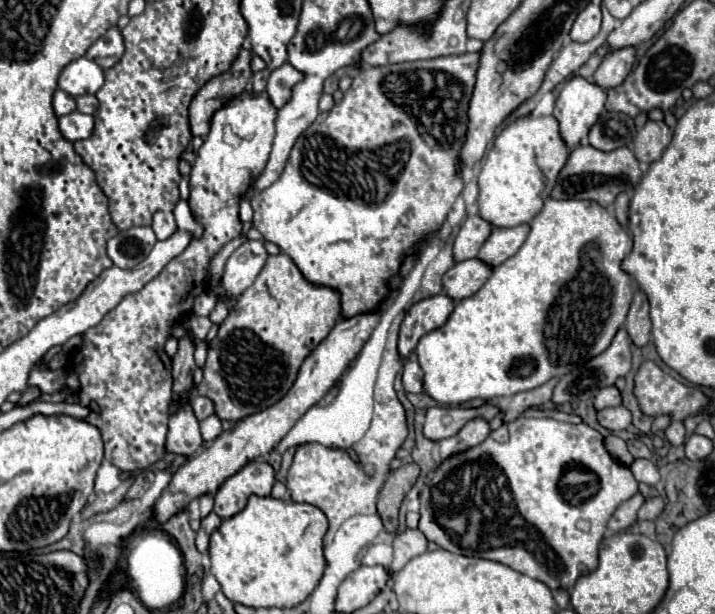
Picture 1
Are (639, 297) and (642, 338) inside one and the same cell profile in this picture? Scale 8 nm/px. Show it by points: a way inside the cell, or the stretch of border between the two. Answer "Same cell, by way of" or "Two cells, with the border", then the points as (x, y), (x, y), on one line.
Same cell, by way of (632, 323)

